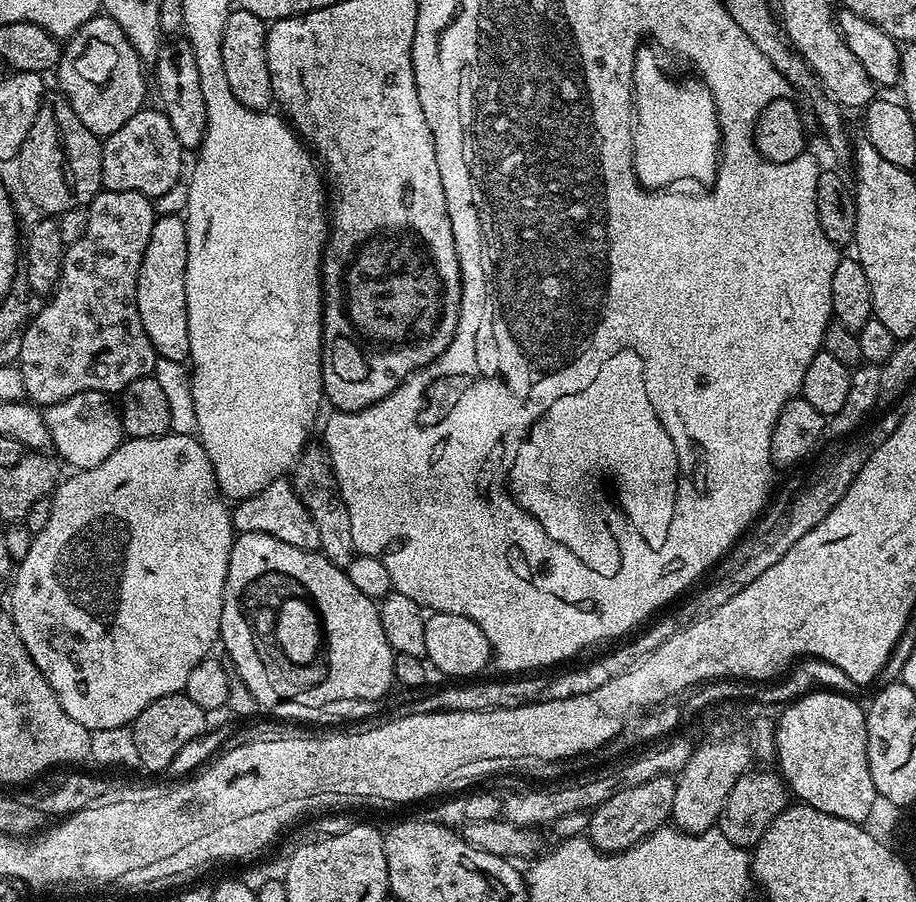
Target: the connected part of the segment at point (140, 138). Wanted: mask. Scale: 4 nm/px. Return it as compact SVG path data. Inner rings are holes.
M145 106L130 122L114 134L103 137L102 182L109 192L140 192L143 196L164 196L180 180L184 168L185 149L180 147L178 134L170 126L170 118L162 110Z

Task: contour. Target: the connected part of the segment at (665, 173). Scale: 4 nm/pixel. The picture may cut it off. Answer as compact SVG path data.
M672 79L672 92L668 100L652 100L652 108L644 104L634 114L638 125L638 175L641 185L648 190L664 190L667 184L676 184L679 180L708 180L714 176L714 166L720 163L720 123L714 115L712 95L706 91L703 83L683 84Z

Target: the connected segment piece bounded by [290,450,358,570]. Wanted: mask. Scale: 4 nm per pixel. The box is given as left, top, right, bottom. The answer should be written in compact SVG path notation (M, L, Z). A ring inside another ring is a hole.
M320 450L302 451L299 459L292 465L290 483L310 518L314 518L314 526L318 526L319 551L324 553L330 563L347 570L358 553L354 546L354 534L350 534L350 516L342 502L340 491L336 489L336 479L332 467L328 464L327 455Z

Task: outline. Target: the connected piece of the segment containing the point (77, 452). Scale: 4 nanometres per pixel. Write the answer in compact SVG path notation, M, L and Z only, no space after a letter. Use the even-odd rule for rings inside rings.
M83 391L82 394L72 395L60 403L49 405L44 411L44 421L51 432L53 449L56 448L57 457L63 462L68 462L70 467L76 470L92 469L114 452L114 450L123 443L123 428L120 422L119 411L117 407L109 401L109 395L100 391Z

